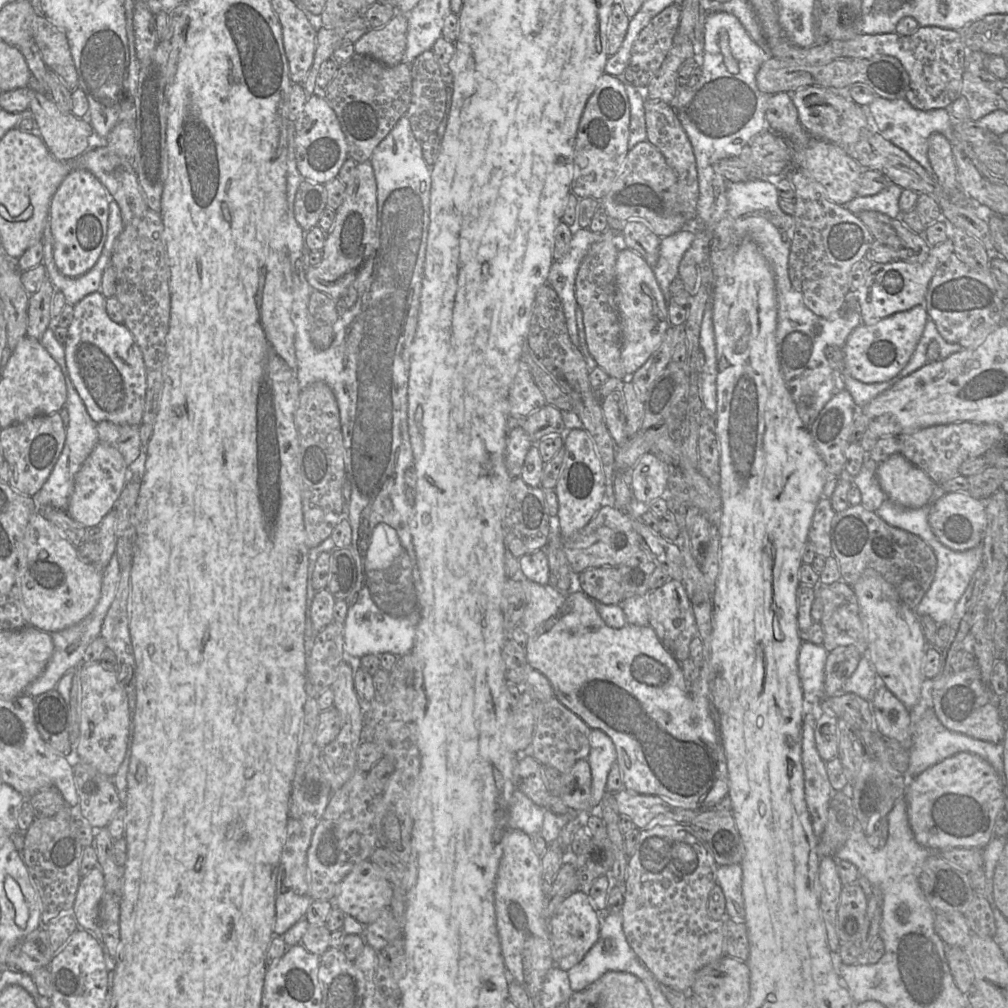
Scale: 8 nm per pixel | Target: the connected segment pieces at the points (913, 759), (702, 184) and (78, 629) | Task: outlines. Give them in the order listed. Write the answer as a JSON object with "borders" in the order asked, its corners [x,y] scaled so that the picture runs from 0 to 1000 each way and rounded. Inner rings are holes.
{"borders":[[[[925,702],[919,703],[913,713],[906,718],[905,738],[902,745],[903,755],[899,767],[901,770],[904,770],[905,773],[924,760],[952,746],[961,746],[972,750],[982,757],[988,766],[996,772],[995,741],[993,738],[985,738],[940,724],[934,718]]],[[[720,12],[701,13],[695,75],[687,85],[673,84],[665,102],[688,147],[693,197],[688,219],[683,220],[679,227],[670,232],[656,235],[654,256],[648,270],[662,304],[667,295],[665,282],[673,274],[674,262],[688,238],[688,231],[691,227],[707,229],[721,204],[721,180],[708,169],[708,162],[714,158],[732,156],[748,136],[762,128],[760,107],[764,94],[755,91],[750,83],[750,73],[762,58],[762,46],[757,49],[749,43],[728,15]]],[[[113,549],[107,561],[102,565],[100,590],[94,603],[86,612],[84,612],[79,617],[63,625],[49,628],[51,629],[54,639],[53,650],[46,660],[44,666],[27,682],[24,688],[27,688],[34,692],[49,685],[53,685],[56,683],[57,678],[64,668],[70,665],[77,664],[82,656],[82,650],[85,643],[92,635],[99,631],[103,613],[114,593],[118,577],[119,560],[115,549]]]]}

